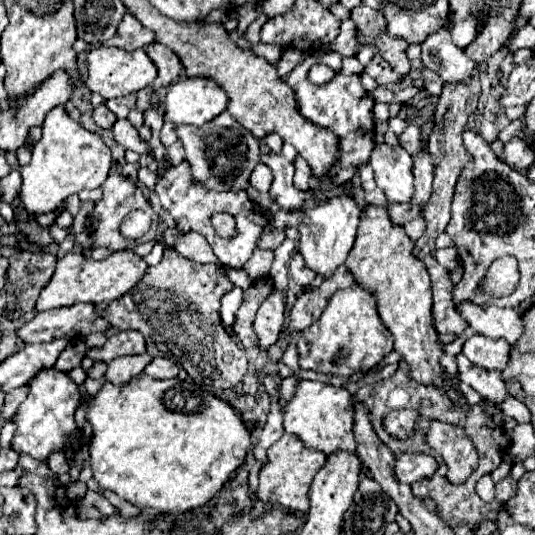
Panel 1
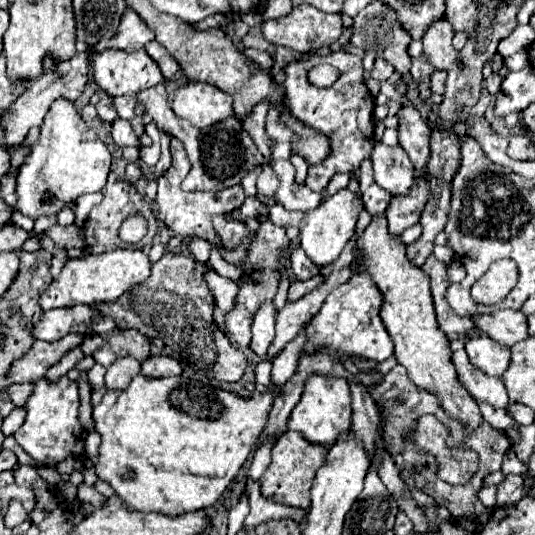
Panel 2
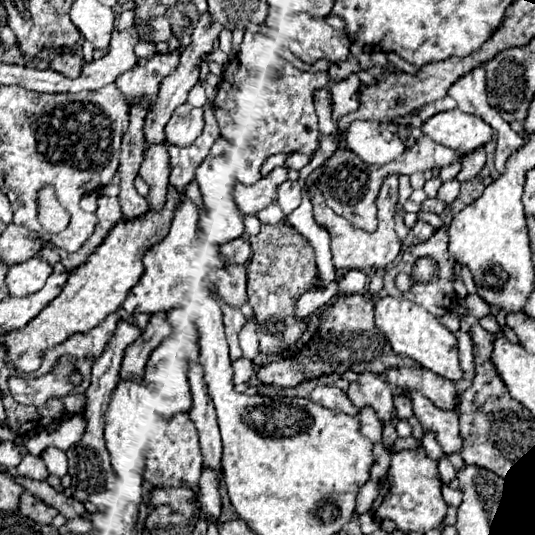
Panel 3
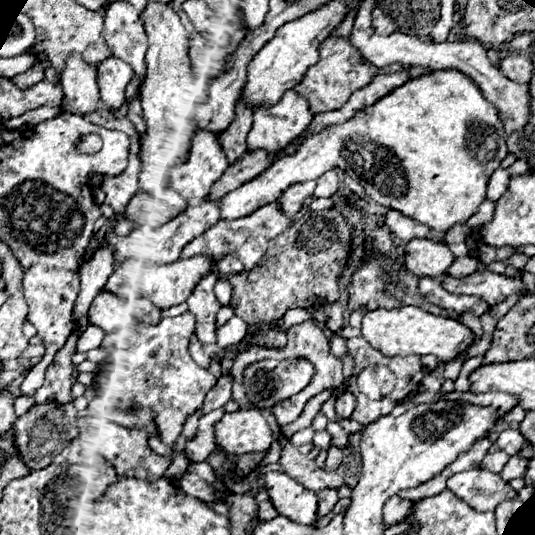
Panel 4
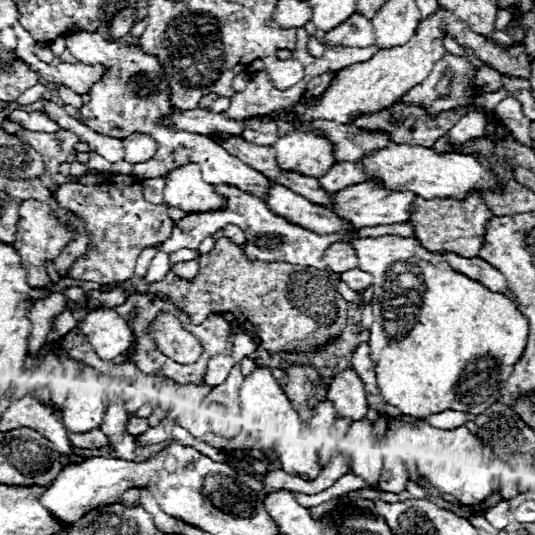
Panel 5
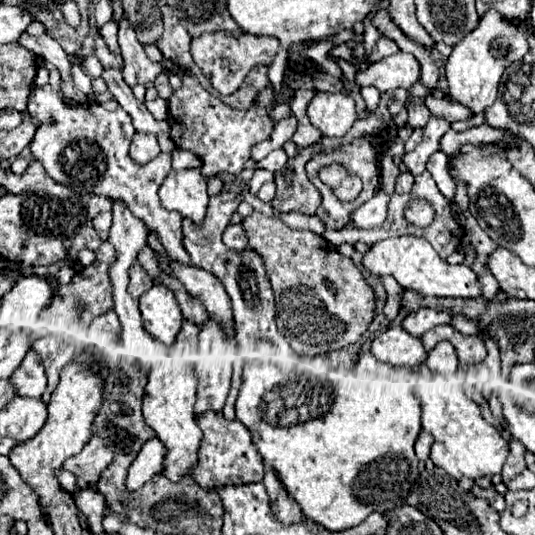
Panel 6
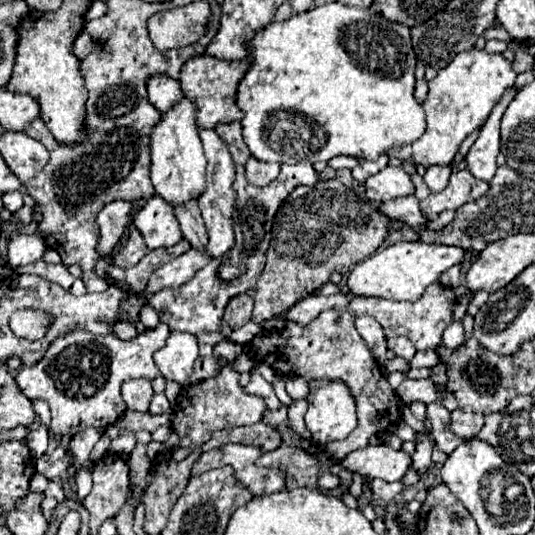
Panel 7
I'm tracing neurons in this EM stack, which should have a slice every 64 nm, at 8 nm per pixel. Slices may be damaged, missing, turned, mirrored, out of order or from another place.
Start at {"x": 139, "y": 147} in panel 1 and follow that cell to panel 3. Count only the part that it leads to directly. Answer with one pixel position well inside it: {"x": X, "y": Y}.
{"x": 448, "y": 191}

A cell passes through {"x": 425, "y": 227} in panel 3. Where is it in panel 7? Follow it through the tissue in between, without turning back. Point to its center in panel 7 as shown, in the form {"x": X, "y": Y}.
{"x": 403, "y": 348}

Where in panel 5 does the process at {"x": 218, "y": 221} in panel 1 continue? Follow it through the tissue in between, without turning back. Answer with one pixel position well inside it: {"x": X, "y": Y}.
{"x": 290, "y": 307}

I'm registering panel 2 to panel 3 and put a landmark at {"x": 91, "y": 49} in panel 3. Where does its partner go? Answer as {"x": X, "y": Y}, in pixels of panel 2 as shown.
{"x": 505, "y": 124}

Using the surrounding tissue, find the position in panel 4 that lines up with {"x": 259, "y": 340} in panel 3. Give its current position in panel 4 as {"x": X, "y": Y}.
{"x": 314, "y": 212}

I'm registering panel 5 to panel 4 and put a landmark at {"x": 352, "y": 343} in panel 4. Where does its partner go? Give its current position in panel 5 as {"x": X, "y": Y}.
{"x": 237, "y": 379}

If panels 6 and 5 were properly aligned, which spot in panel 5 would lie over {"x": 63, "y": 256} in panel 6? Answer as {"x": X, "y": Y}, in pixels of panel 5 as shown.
{"x": 238, "y": 60}

